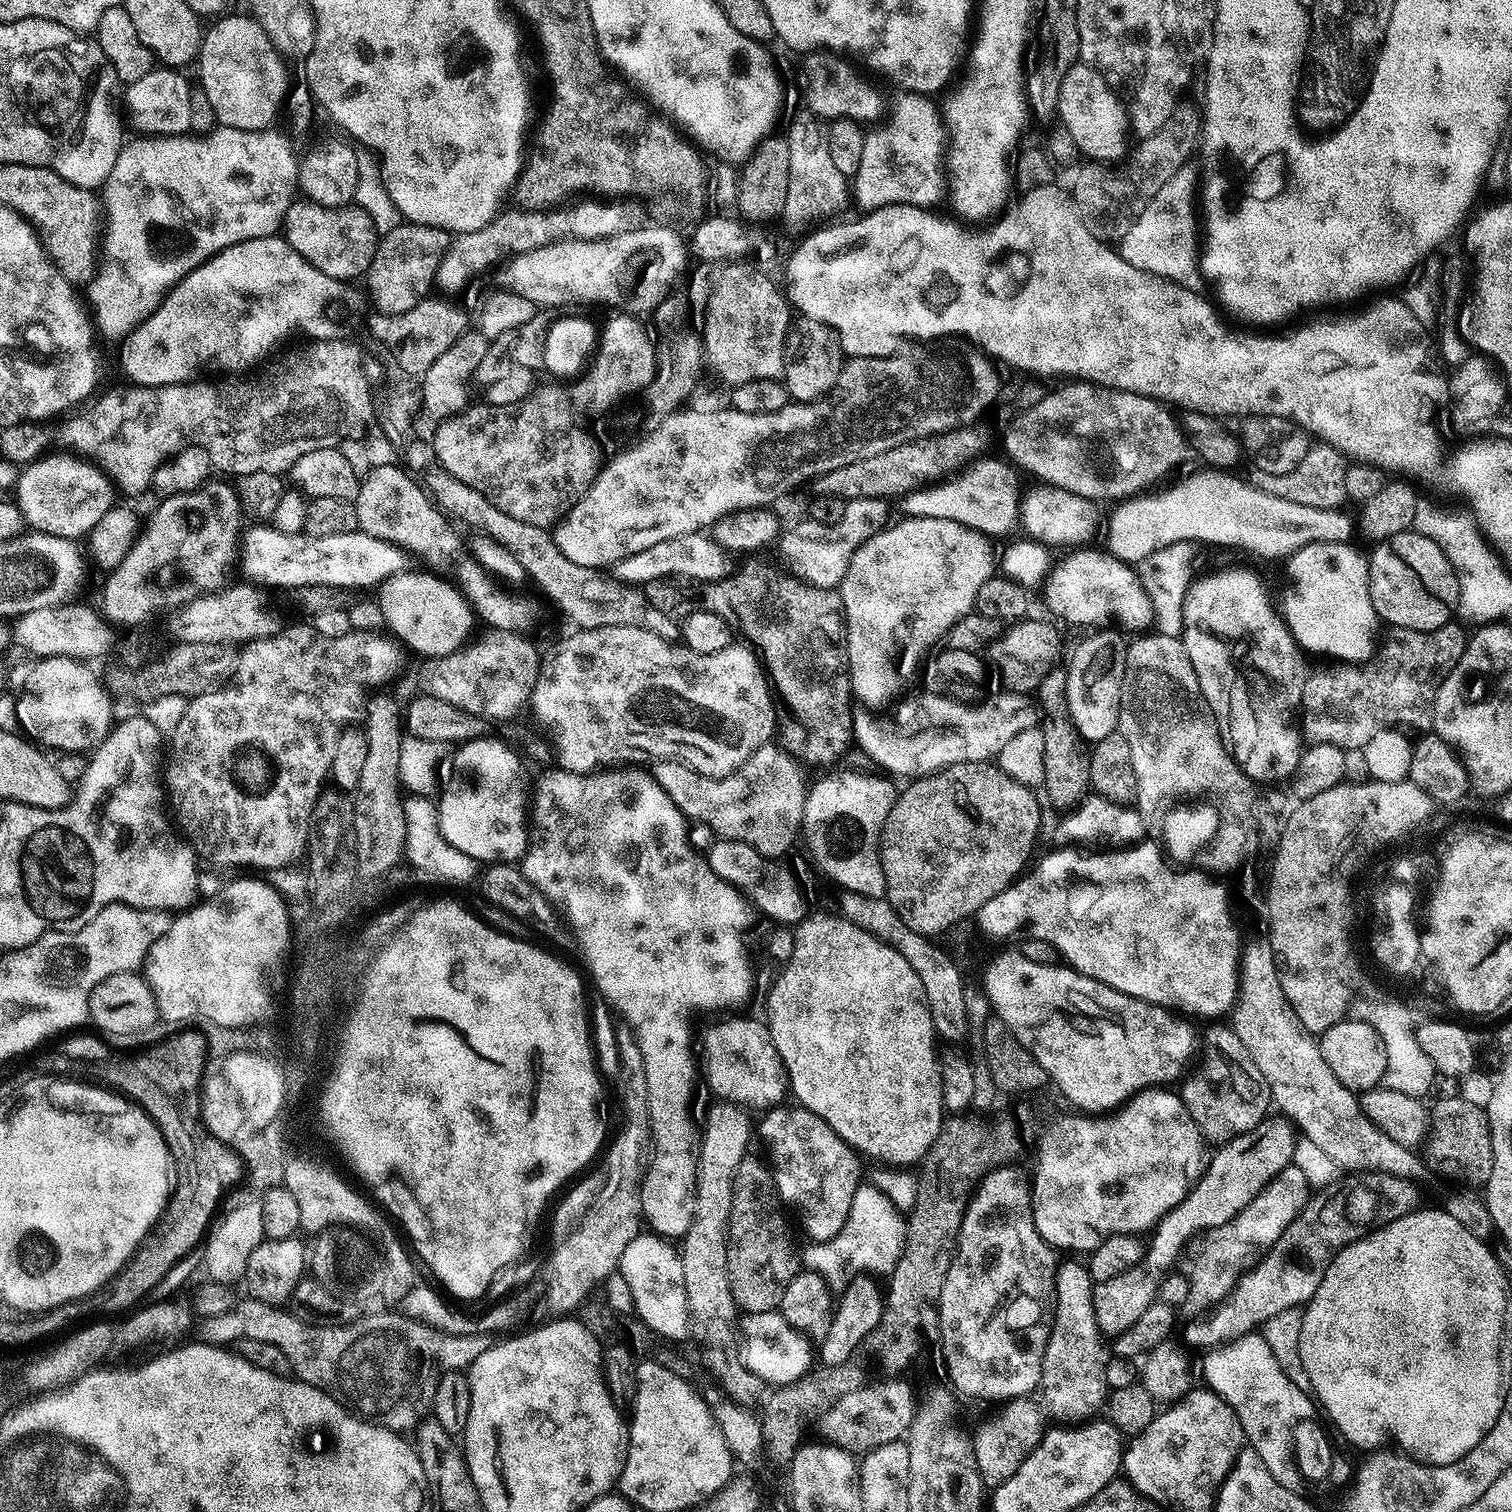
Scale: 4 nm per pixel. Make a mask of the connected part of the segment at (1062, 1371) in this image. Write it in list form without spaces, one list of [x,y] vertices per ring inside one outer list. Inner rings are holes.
[[[1076,1260],[1065,1264],[1063,1261],[1057,1269],[1052,1333],[1042,1358],[1039,1391],[1044,1392],[1047,1411],[1061,1416],[1064,1422],[1084,1422],[1095,1417],[1099,1413],[1096,1411],[1105,1407],[1110,1391],[1104,1377],[1110,1352],[1104,1349],[1106,1340],[1094,1318],[1093,1283],[1092,1275],[1081,1261],[1080,1264]]]

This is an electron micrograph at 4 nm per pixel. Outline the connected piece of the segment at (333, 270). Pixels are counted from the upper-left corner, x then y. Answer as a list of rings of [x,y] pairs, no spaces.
[[[307,198],[292,201],[290,210],[284,215],[282,235],[290,247],[306,258],[306,262],[341,282],[356,280],[359,276],[361,279],[367,273],[378,243],[376,227],[366,210],[359,206],[327,208]]]

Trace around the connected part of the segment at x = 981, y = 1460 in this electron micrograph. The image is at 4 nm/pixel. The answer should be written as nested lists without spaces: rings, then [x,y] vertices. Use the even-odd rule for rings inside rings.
[[[1017,1398],[1001,1403],[1000,1413],[990,1417],[977,1432],[974,1432],[972,1449],[976,1455],[980,1478],[985,1485],[1005,1484],[1016,1473],[1018,1466],[1022,1466],[1022,1462],[1026,1462],[1028,1455],[1040,1445],[1040,1439],[1046,1431],[1045,1413],[1041,1405],[1039,1403],[1036,1405],[1034,1401],[1035,1399],[1032,1398]]]

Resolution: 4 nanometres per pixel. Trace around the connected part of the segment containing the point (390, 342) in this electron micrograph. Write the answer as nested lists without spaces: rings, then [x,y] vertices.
[[[425,298],[414,306],[414,310],[406,310],[406,314],[397,316],[373,315],[372,328],[376,331],[376,336],[388,347],[390,355],[396,359],[396,364],[401,368],[403,375],[408,378],[419,378],[424,375],[454,342],[469,327],[468,320],[450,304],[442,300],[432,300]]]

